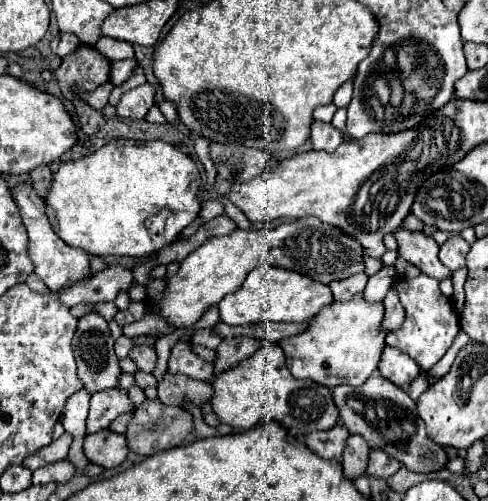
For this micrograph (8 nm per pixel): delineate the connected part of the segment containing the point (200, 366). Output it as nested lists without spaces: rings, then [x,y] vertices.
[[[178,342],[172,348],[170,360],[168,360],[168,372],[188,374],[196,380],[210,380],[212,378],[212,364],[198,358],[190,350],[190,342]]]

